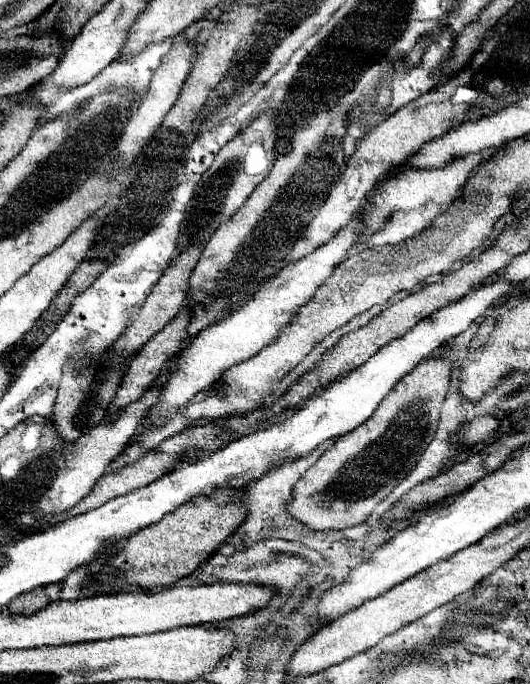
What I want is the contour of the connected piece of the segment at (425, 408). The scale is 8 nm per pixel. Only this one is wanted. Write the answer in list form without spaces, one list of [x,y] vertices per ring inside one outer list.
[[[428,359],[416,365],[416,369],[408,373],[408,377],[402,377],[396,383],[396,387],[380,403],[380,409],[376,409],[376,413],[372,413],[372,417],[364,421],[360,429],[354,429],[352,433],[346,433],[344,437],[336,439],[336,443],[304,473],[304,477],[292,489],[292,499],[286,505],[288,513],[304,521],[308,527],[322,531],[346,529],[364,523],[374,511],[374,507],[416,467],[416,461],[420,461],[424,449],[434,437],[440,417],[440,407],[446,397],[448,385],[450,385],[448,361]]]

